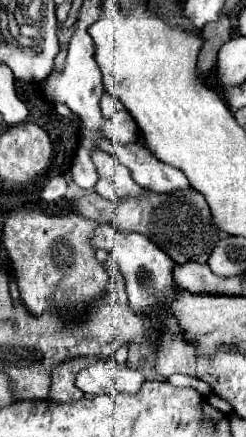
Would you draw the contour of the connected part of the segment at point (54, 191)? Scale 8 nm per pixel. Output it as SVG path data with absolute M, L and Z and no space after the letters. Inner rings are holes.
M64 176L50 178L50 180L48 180L48 186L46 186L46 188L44 188L44 192L42 192L42 198L44 198L44 200L48 200L48 202L60 200L60 198L64 196L66 188L68 188L68 182L66 182L66 178L64 178Z

